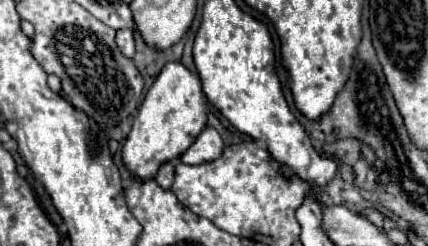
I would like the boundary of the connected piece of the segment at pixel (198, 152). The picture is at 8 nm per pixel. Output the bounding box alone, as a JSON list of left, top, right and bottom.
[181,127,223,165]

